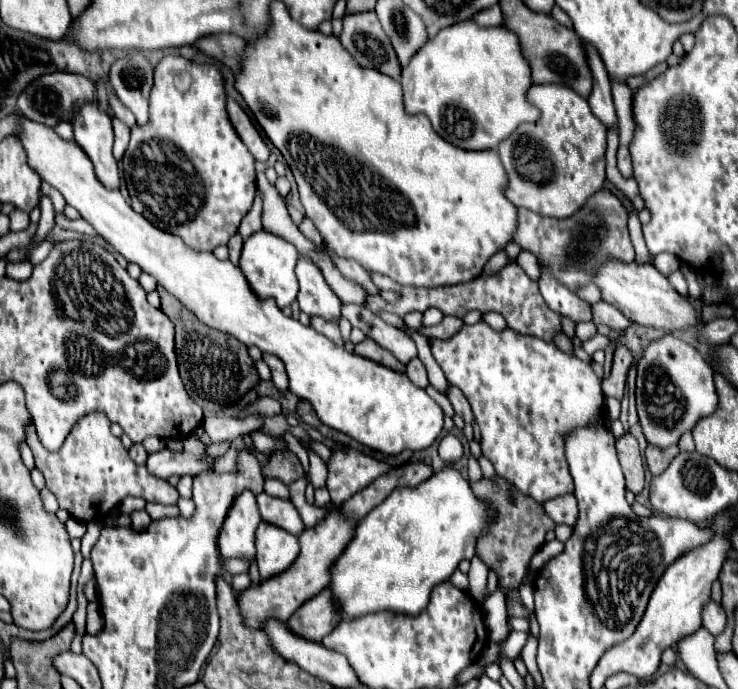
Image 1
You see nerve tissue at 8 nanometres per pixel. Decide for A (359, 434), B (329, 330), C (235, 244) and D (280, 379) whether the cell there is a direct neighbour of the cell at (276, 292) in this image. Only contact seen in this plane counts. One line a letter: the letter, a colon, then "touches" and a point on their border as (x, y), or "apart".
A: touches (254, 291)
B: apart
C: touches (240, 253)
D: apart

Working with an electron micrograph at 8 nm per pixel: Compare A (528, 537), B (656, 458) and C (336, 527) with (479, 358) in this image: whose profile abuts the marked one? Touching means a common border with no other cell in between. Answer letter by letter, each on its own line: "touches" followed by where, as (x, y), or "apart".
A: touches (519, 489)
B: apart
C: apart

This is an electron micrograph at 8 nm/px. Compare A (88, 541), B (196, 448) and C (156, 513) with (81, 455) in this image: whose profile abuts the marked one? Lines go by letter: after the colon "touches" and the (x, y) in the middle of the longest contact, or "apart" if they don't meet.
A: touches (94, 520)
B: touches (153, 474)
C: touches (161, 503)

